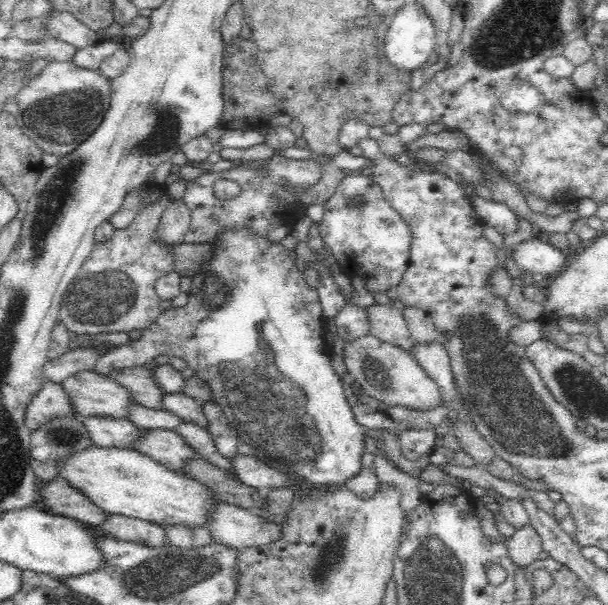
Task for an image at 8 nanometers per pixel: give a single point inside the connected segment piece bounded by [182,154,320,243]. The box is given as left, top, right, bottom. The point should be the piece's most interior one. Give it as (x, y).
(263, 200)

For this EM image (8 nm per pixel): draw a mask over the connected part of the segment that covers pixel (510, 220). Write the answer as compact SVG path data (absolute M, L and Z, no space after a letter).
M476 195L470 196L470 199L472 205L476 208L476 213L485 221L485 224L493 226L500 234L510 235L517 230L518 219L514 212L504 204L489 201Z

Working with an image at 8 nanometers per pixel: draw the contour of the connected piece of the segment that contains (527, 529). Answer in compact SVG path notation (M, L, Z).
M529 522L514 533L505 542L507 553L517 567L525 568L532 562L541 559L543 551L542 538Z

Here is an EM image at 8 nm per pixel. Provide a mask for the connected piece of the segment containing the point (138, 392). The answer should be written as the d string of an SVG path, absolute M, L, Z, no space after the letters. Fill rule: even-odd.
M145 366L112 368L108 376L128 389L132 401L146 407L162 409L162 389L158 387L152 371Z

